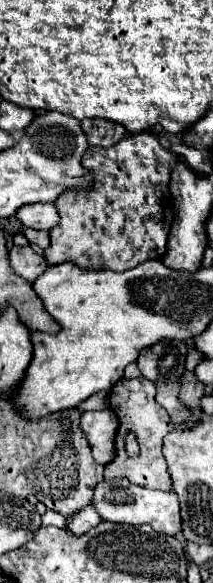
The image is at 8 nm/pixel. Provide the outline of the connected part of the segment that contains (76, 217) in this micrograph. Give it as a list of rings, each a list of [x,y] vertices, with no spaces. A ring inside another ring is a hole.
[[[151,131],[129,133],[109,149],[89,147],[83,165],[93,183],[79,191],[63,191],[55,201],[61,221],[49,231],[51,245],[43,251],[47,263],[73,261],[79,267],[127,271],[143,261],[163,259],[173,223],[169,179],[175,163],[177,155],[163,149]]]

